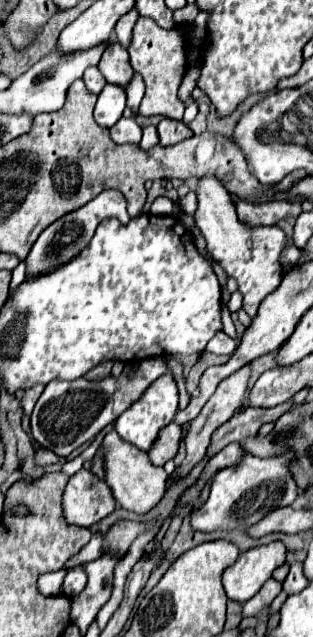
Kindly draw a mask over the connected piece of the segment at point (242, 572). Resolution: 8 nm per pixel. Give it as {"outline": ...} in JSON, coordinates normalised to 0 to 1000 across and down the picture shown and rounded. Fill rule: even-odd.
{"outline":[[[904,851],[815,857],[764,870],[757,882],[712,898],[712,920],[738,942],[789,945],[866,907],[872,895],[911,882]]]}

